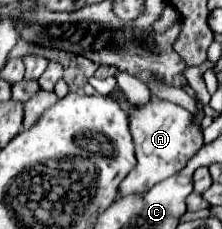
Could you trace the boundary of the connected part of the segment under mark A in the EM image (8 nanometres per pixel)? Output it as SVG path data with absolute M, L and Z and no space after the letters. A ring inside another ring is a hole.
M126 96L126 106L128 106L128 120L130 120L130 134L132 142L136 146L136 166L128 172L128 176L120 184L120 196L126 194L142 194L146 192L152 184L180 172L186 162L202 148L204 138L202 138L202 128L198 122L194 122L194 114L190 114L186 108L160 100L160 98L150 98L146 104L132 104Z

